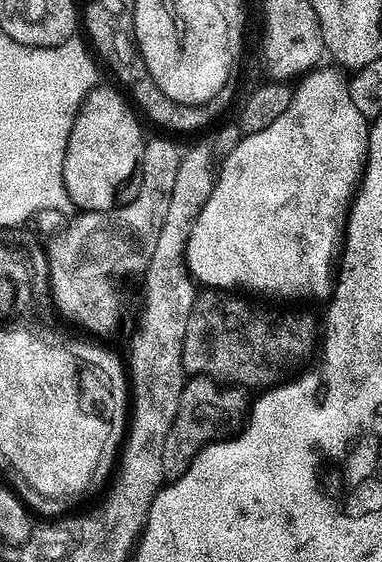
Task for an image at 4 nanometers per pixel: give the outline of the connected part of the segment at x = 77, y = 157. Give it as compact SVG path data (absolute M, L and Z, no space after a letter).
M100 83L89 91L75 116L65 151L63 178L67 200L79 211L105 211L129 203L139 194L143 182L139 166L145 140L139 126L141 117L132 102L125 99L114 84L111 85Z

